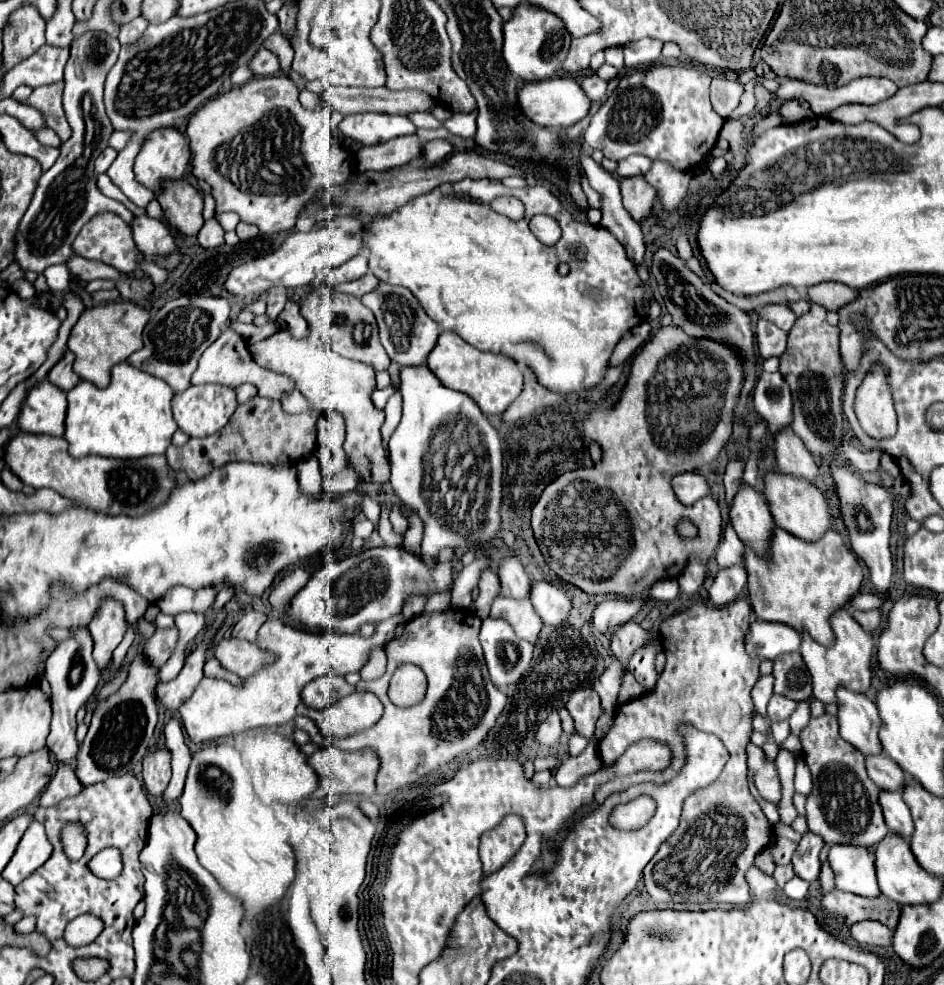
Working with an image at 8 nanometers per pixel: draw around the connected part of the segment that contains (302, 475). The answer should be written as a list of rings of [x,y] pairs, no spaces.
[[[310,456],[296,465],[300,490],[306,495],[319,495],[322,491],[322,477],[319,462],[315,456]]]

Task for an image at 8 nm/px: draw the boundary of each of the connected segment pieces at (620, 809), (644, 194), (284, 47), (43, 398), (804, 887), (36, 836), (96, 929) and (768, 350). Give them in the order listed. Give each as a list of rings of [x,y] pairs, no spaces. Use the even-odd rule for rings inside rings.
[[[640,795],[630,803],[616,805],[610,815],[610,825],[622,831],[636,831],[636,829],[642,829],[652,819],[654,811],[656,811],[654,799]]]
[[[626,177],[620,181],[620,193],[622,193],[622,203],[624,209],[632,215],[634,221],[642,221],[650,215],[654,201],[656,201],[656,191],[644,181],[644,177]]]
[[[276,31],[276,33],[272,35],[272,39],[270,39],[268,43],[264,43],[264,47],[268,47],[268,49],[276,49],[278,53],[288,53],[288,59],[284,59],[284,57],[280,55],[280,65],[282,65],[282,67],[290,67],[290,65],[292,65],[294,49],[290,47],[290,43],[284,39],[284,35],[282,35],[280,31]],[[284,61],[288,61],[288,63],[284,63]]]
[[[38,381],[26,395],[26,401],[16,417],[16,425],[26,433],[64,433],[66,393],[48,381]]]
[[[794,877],[794,879],[790,879],[790,881],[786,883],[786,887],[784,887],[784,893],[786,893],[790,899],[802,901],[802,899],[806,899],[806,895],[808,895],[808,887],[810,887],[810,883],[806,883],[806,881],[800,881],[798,877]]]
[[[32,821],[24,837],[20,839],[14,857],[4,869],[2,877],[12,885],[18,885],[26,877],[30,877],[38,867],[42,867],[52,855],[52,843],[46,837],[46,829],[42,823]]]
[[[80,915],[68,923],[64,939],[72,947],[82,947],[82,945],[92,943],[102,933],[102,929],[104,929],[102,919],[94,915]]]
[[[758,319],[758,351],[763,359],[780,357],[786,351],[786,333],[766,319]]]

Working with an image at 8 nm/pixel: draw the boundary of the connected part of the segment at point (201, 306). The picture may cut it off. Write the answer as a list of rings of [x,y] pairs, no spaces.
[[[180,297],[168,301],[162,309],[152,313],[142,331],[144,347],[128,357],[132,367],[138,367],[158,379],[164,379],[176,393],[190,385],[190,375],[204,349],[216,341],[222,327],[228,323],[230,305],[220,297]]]

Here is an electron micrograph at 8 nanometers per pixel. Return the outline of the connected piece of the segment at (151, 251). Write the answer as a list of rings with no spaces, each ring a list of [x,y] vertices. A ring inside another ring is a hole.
[[[140,215],[140,217],[134,217],[130,227],[134,233],[136,247],[152,261],[156,261],[160,255],[176,249],[176,241],[174,241],[170,229],[164,223],[160,223],[158,219]]]

